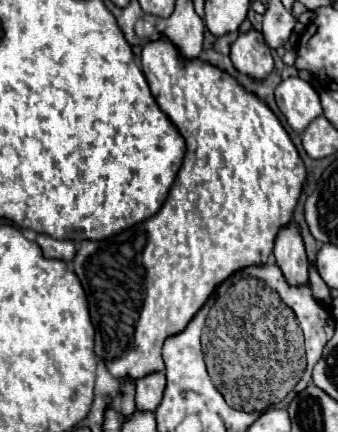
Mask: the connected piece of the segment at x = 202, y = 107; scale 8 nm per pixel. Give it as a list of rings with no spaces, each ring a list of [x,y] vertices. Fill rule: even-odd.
[[[168,40],[148,42],[142,48],[142,70],[154,100],[186,142],[184,164],[160,212],[142,222],[136,244],[132,244],[136,238],[136,228],[132,228],[102,242],[84,240],[74,256],[74,272],[86,292],[96,330],[96,354],[104,358],[118,382],[126,378],[136,382],[150,372],[164,372],[164,340],[188,326],[230,272],[266,264],[280,228],[292,222],[306,180],[304,164],[274,112],[260,98],[246,94],[232,76],[206,62],[178,58]]]

